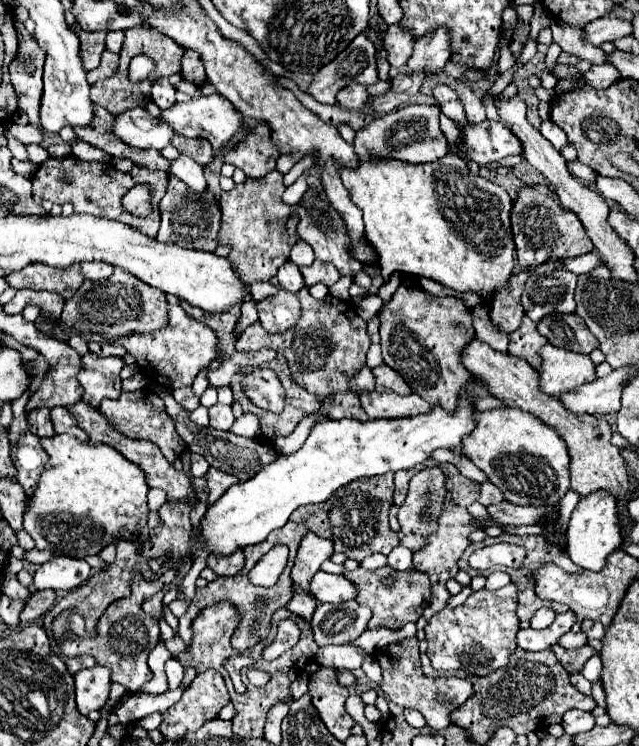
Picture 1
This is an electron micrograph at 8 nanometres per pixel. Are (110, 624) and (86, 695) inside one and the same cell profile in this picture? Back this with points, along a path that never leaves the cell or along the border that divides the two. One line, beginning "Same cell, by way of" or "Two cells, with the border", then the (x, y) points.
Two cells, with the border (97, 664), (109, 667), (109, 669), (112, 671), (112, 682)

